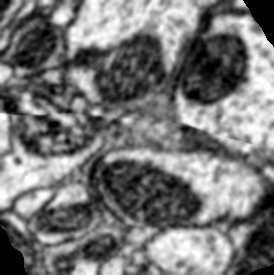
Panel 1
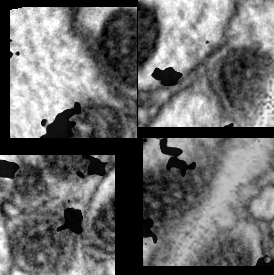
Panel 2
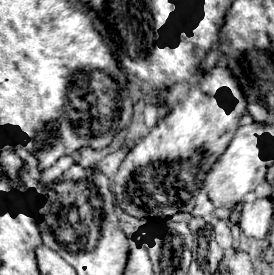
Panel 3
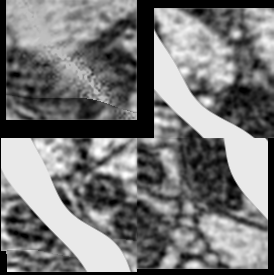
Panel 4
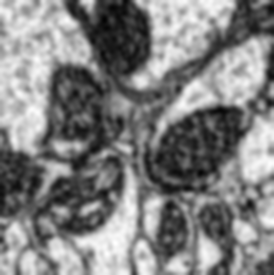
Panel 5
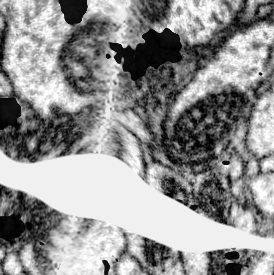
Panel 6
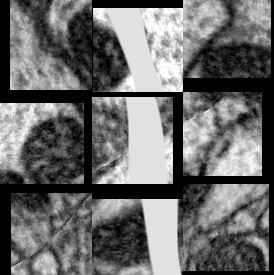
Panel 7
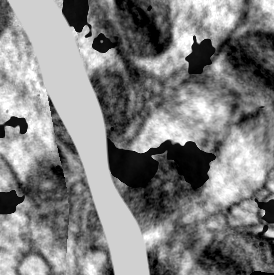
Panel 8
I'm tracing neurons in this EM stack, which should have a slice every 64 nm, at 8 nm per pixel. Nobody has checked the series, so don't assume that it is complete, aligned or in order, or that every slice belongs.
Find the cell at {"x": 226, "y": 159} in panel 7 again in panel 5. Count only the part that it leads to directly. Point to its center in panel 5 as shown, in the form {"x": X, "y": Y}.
{"x": 271, "y": 134}

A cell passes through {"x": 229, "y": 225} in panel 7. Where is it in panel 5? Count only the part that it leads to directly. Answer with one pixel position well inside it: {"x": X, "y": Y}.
{"x": 244, "y": 232}

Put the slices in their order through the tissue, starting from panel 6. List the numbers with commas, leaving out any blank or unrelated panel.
6, 5, 1, 3, 2, 4, 8, 7

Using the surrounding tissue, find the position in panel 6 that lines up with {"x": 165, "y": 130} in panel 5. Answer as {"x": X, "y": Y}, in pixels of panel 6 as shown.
{"x": 167, "y": 120}

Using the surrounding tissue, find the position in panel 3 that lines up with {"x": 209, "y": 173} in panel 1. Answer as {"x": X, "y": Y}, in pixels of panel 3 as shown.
{"x": 201, "y": 106}

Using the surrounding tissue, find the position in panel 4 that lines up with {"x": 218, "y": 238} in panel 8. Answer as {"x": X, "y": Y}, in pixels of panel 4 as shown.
{"x": 161, "y": 217}

